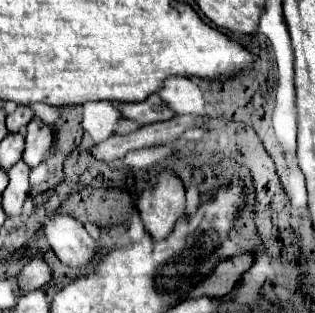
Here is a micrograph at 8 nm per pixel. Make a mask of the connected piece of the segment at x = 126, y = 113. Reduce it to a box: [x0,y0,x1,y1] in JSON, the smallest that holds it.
[112,95,174,125]

